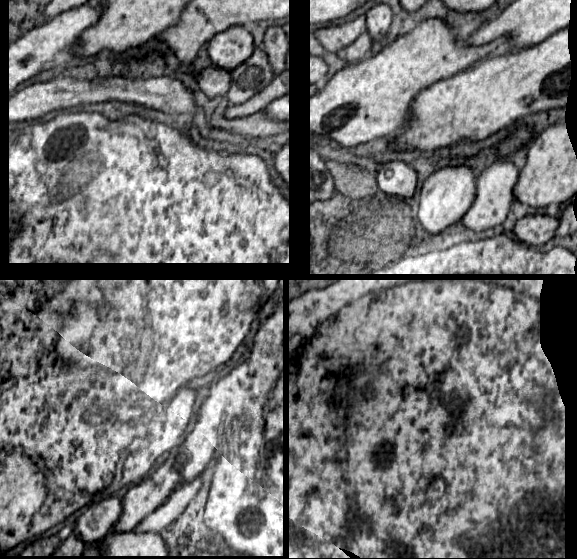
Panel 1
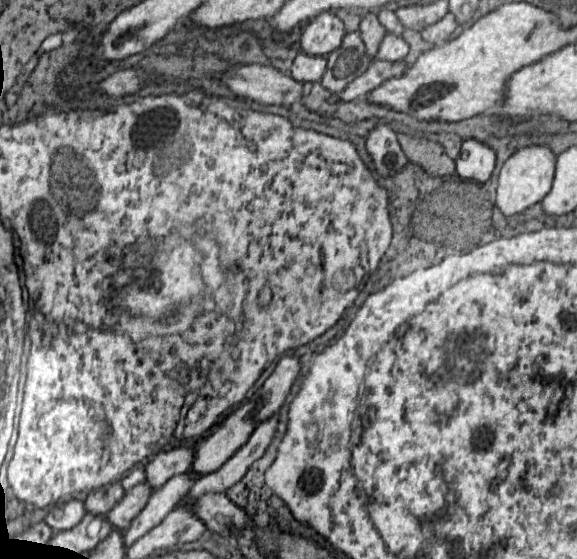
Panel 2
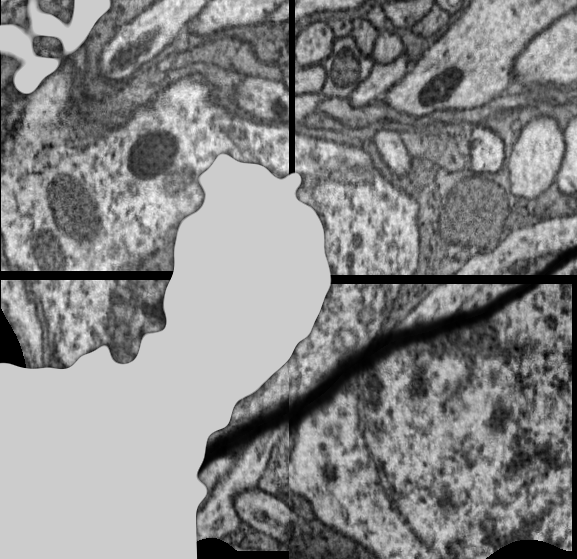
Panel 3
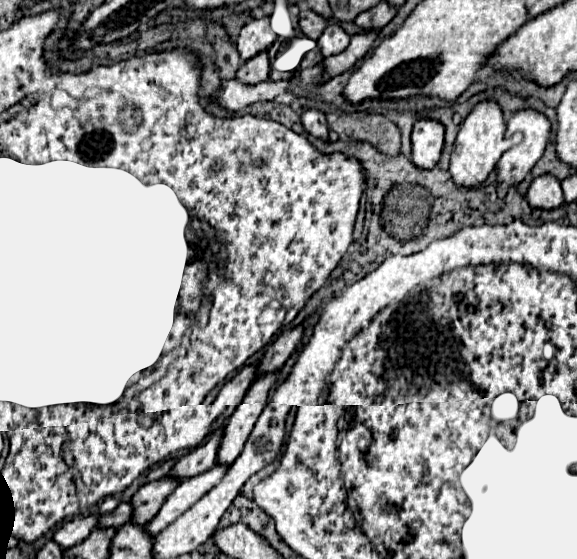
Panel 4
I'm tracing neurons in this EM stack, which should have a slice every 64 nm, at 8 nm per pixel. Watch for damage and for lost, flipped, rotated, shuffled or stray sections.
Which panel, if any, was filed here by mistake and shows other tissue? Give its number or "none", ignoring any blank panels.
none

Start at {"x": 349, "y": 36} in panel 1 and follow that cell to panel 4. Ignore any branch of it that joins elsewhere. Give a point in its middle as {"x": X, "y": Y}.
{"x": 346, "y": 3}

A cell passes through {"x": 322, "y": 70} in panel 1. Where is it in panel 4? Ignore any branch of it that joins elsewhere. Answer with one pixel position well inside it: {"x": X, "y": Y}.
{"x": 333, "y": 39}

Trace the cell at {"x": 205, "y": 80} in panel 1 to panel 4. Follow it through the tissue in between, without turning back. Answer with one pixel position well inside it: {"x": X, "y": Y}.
{"x": 257, "y": 70}

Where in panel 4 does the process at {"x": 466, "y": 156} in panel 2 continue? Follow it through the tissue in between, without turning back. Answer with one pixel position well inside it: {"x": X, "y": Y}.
{"x": 428, "y": 134}

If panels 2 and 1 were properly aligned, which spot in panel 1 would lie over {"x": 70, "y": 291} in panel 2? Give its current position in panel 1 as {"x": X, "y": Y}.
{"x": 2, "y": 341}

